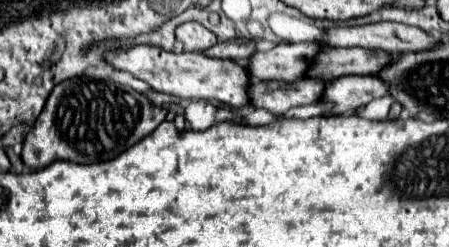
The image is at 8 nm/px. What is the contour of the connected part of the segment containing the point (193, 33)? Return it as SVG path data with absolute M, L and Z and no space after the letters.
M186 22L178 26L176 38L184 44L184 52L204 52L218 42L216 36L208 28L196 22Z

